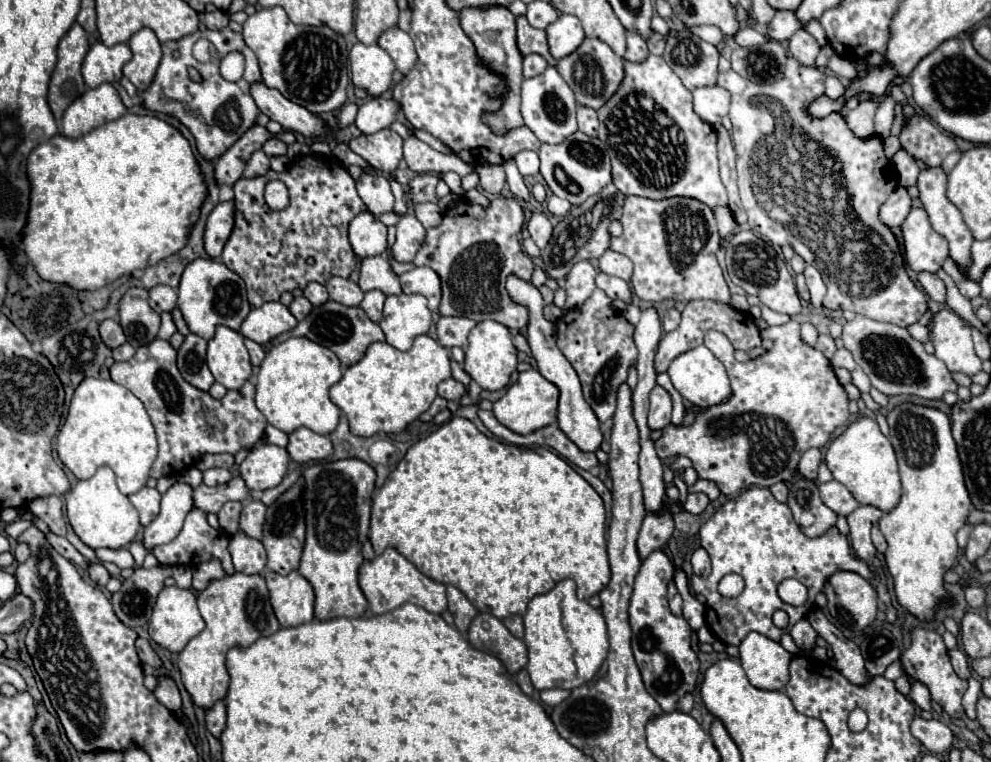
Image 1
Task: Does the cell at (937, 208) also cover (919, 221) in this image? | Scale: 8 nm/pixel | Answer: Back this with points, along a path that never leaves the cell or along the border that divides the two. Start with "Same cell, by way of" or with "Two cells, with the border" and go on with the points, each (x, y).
Two cells, with the border (922, 207), (929, 214), (933, 229), (947, 240), (949, 257)

